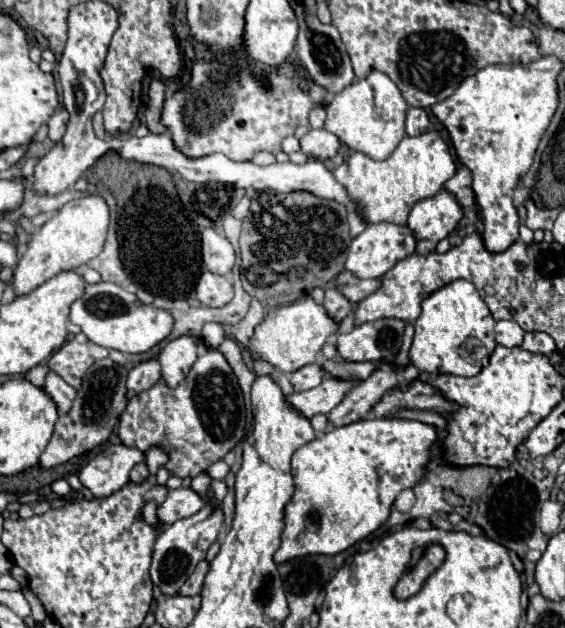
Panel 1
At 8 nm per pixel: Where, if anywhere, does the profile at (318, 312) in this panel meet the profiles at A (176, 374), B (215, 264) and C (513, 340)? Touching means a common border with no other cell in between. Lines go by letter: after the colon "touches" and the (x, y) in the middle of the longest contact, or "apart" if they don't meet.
A: apart
B: apart
C: apart

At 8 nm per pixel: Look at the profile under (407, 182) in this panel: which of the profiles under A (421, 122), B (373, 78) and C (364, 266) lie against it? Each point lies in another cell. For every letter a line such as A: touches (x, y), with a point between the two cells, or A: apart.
A: touches (418, 134)
B: touches (377, 159)
C: touches (387, 221)

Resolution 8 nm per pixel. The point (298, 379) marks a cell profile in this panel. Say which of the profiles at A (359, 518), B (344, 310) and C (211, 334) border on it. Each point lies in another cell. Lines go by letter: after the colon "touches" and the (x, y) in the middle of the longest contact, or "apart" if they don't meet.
A: apart
B: apart
C: apart

